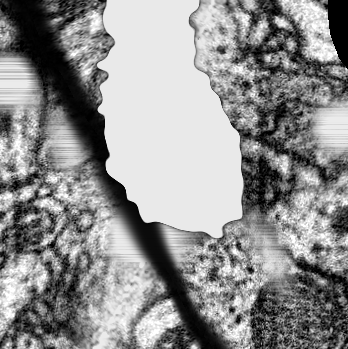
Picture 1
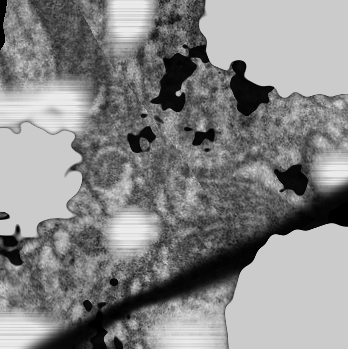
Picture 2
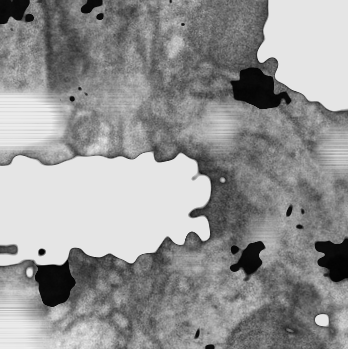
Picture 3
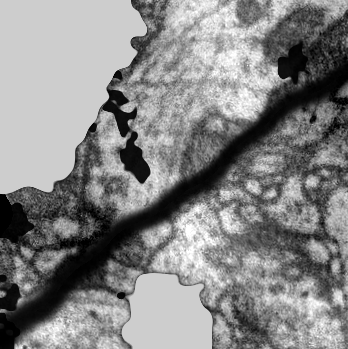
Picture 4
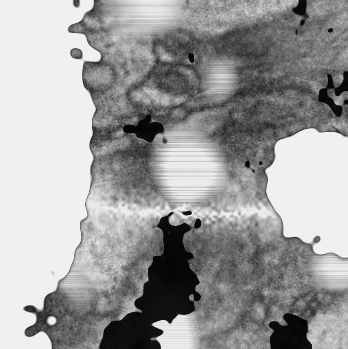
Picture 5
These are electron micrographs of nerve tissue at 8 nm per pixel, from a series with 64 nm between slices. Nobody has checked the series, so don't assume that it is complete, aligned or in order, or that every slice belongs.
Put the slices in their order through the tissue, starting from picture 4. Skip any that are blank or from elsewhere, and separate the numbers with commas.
4, 3, 5, 2, 1

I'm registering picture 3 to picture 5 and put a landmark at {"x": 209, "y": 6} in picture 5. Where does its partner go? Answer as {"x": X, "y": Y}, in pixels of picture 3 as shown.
{"x": 17, "y": 79}

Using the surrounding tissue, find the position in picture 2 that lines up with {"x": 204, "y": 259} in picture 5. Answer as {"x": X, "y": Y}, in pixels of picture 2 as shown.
{"x": 272, "y": 204}

